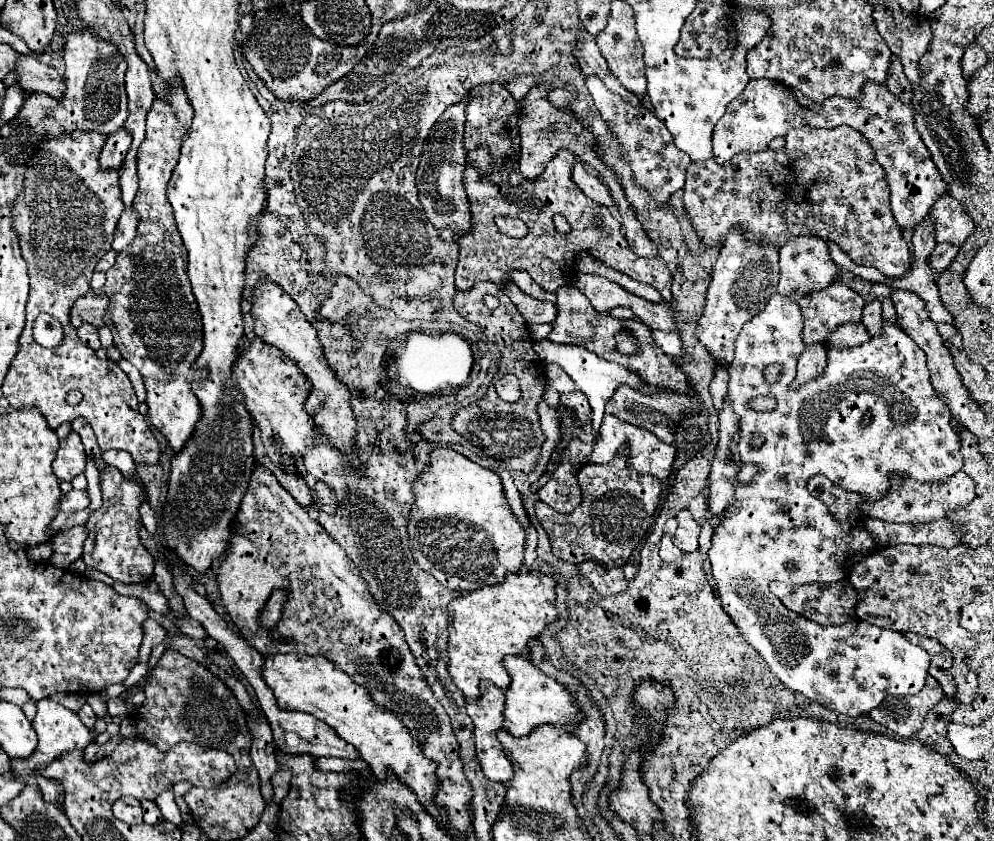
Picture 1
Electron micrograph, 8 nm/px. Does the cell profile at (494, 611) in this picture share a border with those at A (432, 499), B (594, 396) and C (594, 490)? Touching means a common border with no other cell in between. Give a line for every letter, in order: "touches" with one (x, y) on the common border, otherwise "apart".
A: touches (489, 584)
B: apart
C: apart

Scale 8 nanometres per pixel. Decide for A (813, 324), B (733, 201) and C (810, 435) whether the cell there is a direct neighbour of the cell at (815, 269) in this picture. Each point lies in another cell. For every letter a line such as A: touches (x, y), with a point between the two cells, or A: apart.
A: touches (815, 291)
B: touches (803, 237)
C: touches (782, 294)

